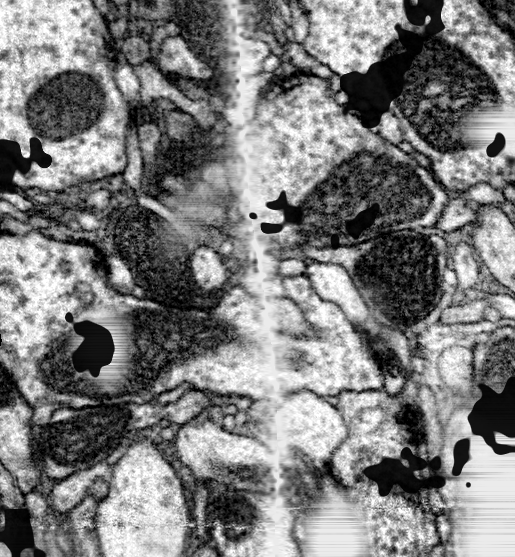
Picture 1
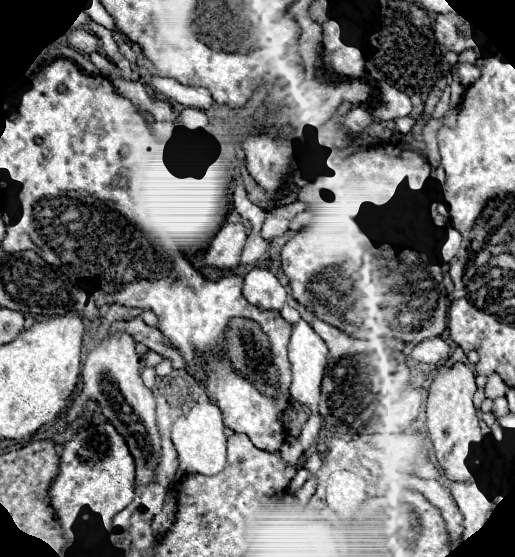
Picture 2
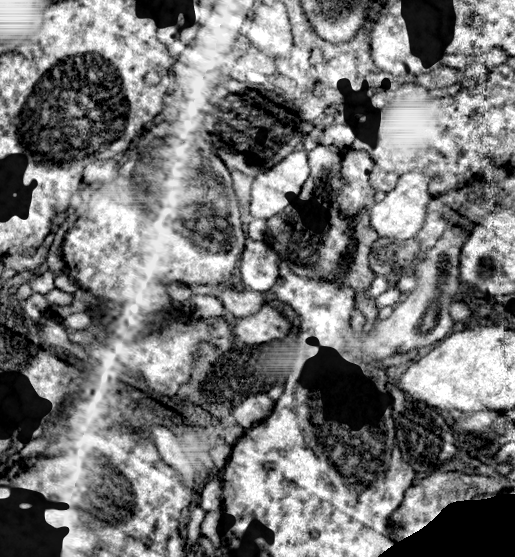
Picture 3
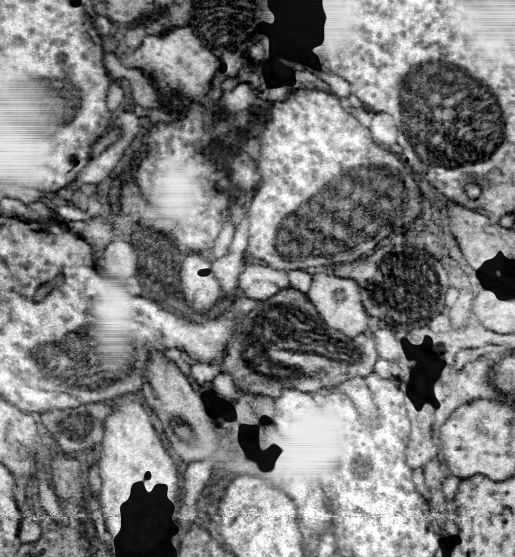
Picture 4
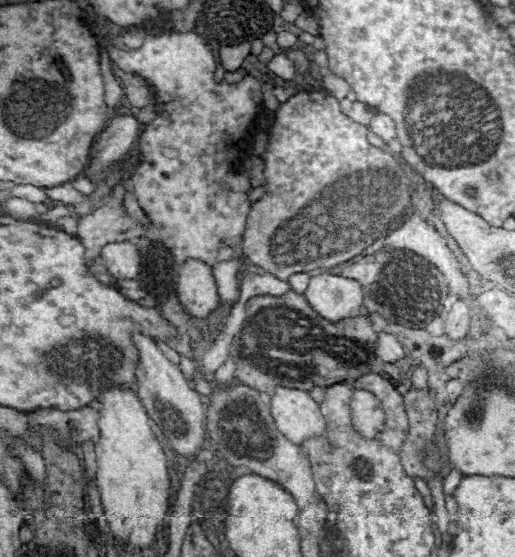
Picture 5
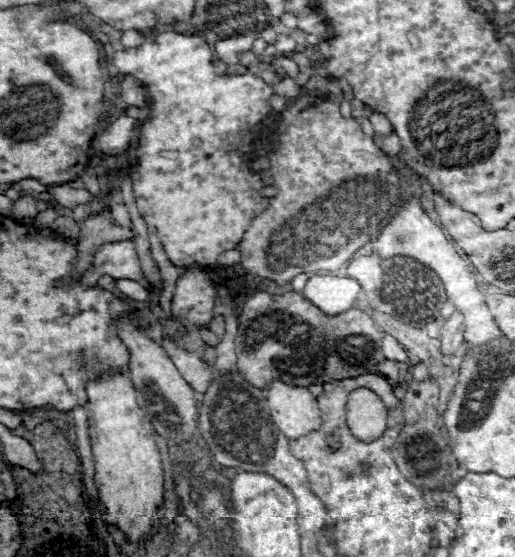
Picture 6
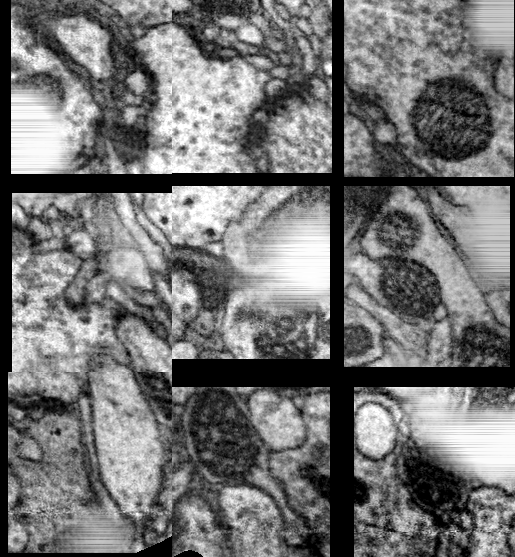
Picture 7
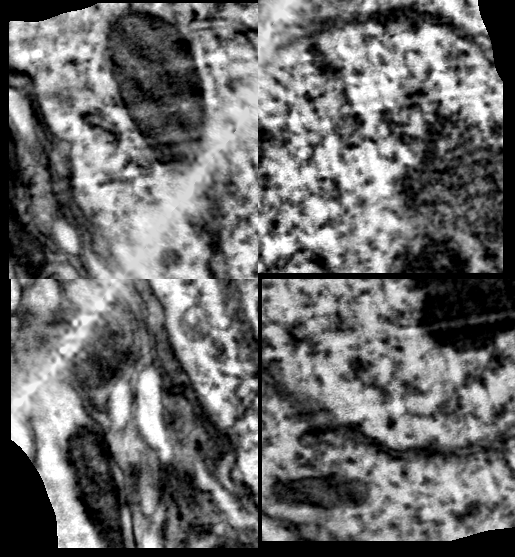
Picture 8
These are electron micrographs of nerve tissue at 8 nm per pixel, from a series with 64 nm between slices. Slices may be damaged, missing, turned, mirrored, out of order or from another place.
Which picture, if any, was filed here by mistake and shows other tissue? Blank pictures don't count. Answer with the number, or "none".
8

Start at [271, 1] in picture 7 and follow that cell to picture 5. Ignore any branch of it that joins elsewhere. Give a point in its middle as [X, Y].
[273, 0]

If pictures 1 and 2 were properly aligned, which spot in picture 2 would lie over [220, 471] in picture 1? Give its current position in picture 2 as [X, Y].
[111, 402]

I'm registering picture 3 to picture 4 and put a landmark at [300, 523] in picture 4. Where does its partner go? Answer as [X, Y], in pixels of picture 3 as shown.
[499, 208]

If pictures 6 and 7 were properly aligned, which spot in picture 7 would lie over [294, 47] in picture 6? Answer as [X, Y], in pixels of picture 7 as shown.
[283, 34]

